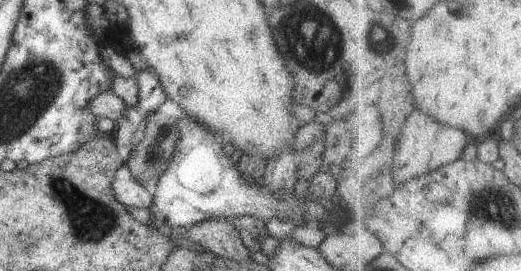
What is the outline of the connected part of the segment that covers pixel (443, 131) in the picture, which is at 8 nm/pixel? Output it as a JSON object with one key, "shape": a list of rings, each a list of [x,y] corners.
{"shape":[[[419,107],[405,119],[408,122],[399,140],[394,159],[395,179],[399,185],[405,185],[415,178],[439,171],[442,167],[459,161],[465,155],[467,145],[472,143],[471,135],[464,129],[441,123]]]}

